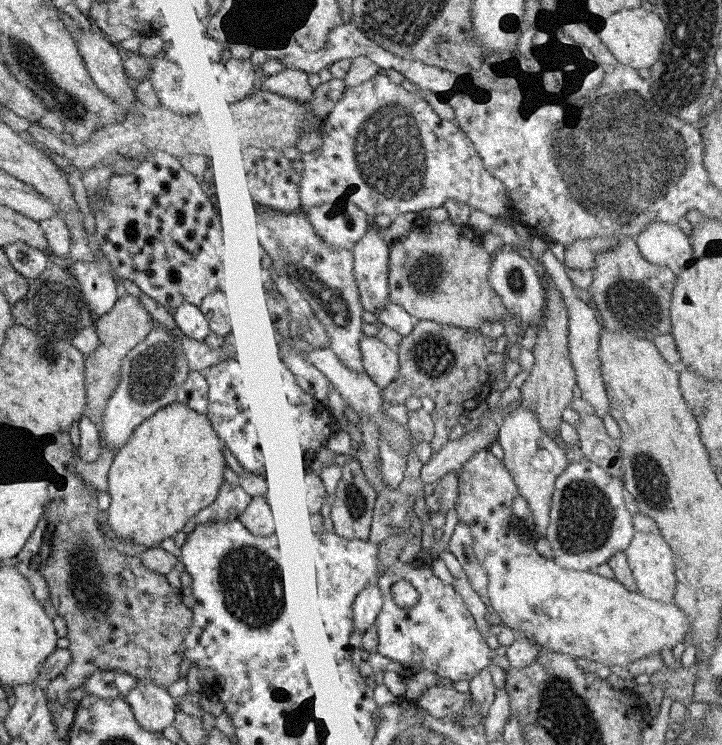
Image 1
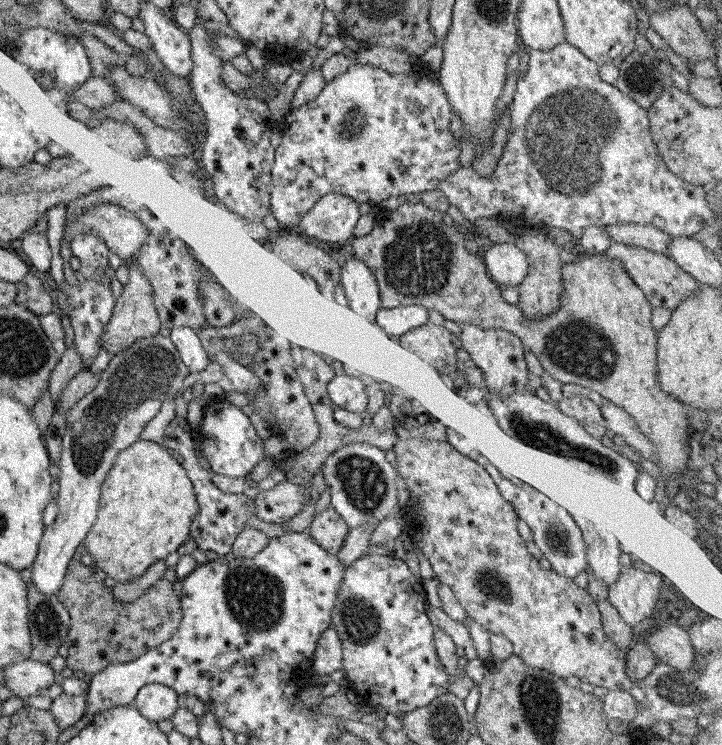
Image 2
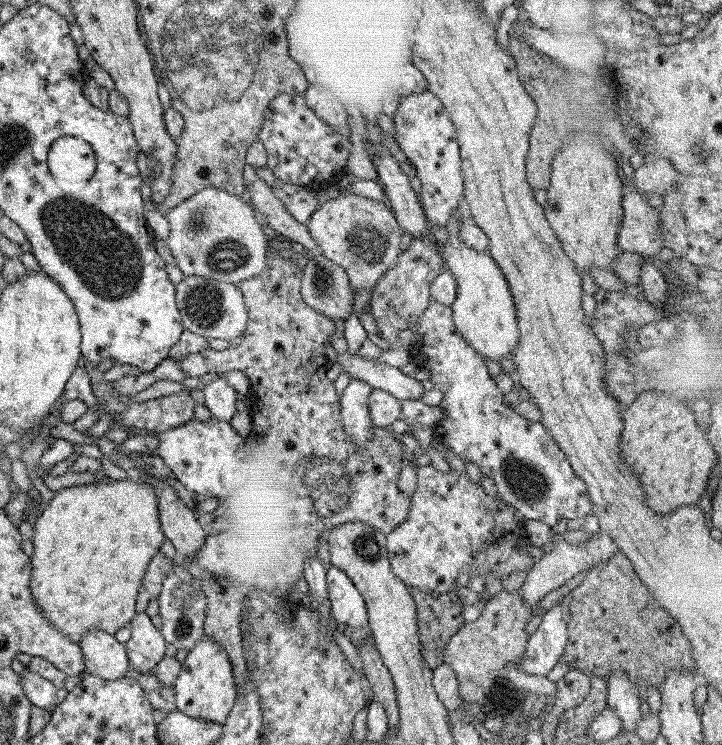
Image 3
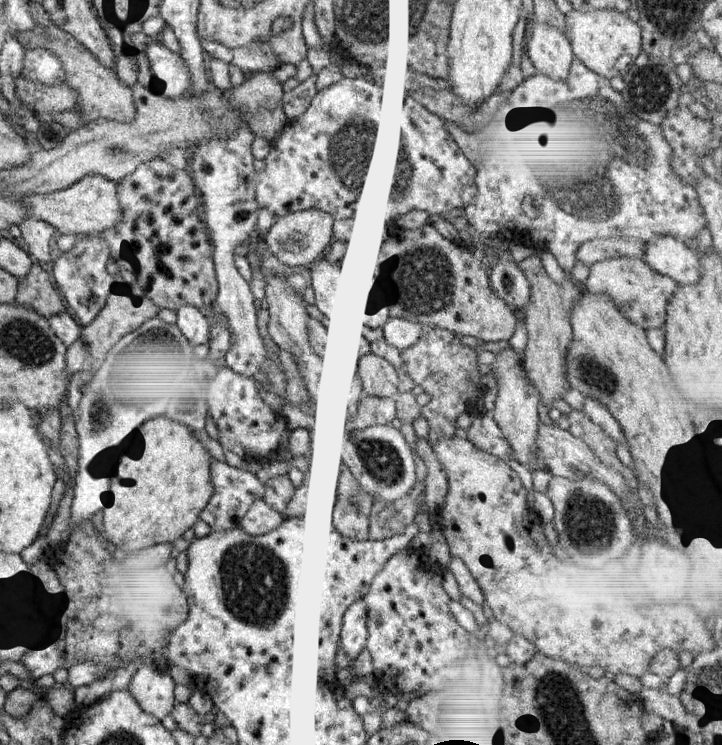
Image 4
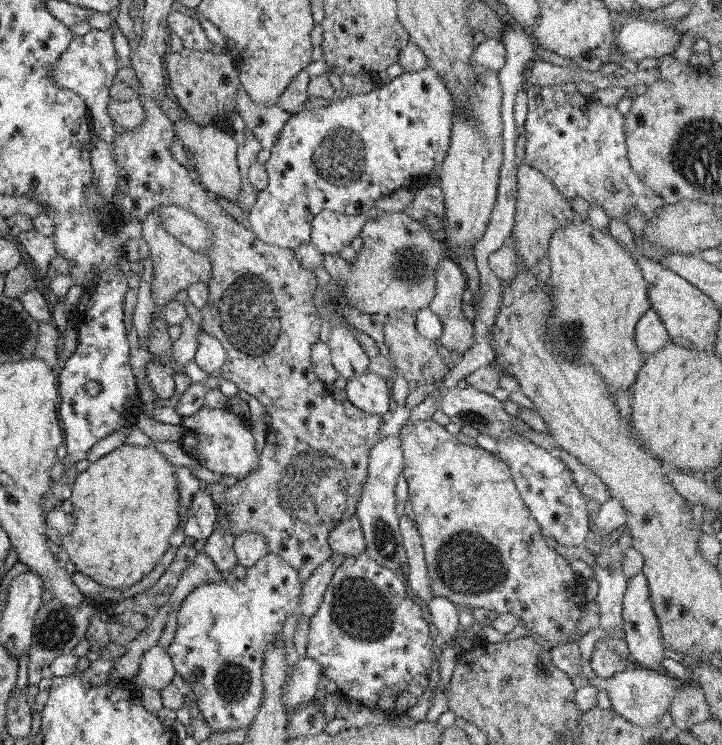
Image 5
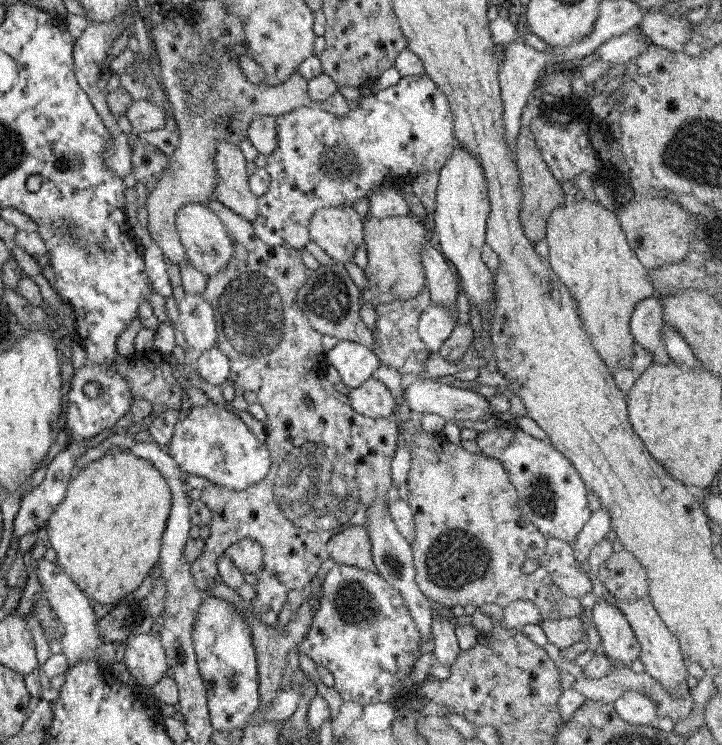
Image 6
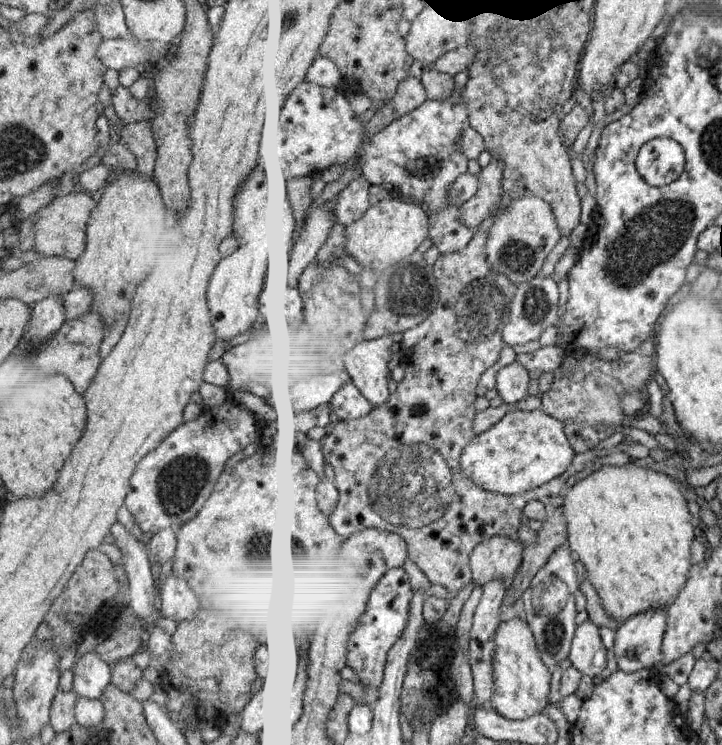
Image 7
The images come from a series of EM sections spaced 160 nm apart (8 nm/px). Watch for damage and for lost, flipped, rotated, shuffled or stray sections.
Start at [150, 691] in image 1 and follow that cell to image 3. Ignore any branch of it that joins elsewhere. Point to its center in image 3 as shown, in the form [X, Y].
[146, 649]

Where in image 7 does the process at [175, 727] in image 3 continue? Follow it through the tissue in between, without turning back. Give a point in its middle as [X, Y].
[539, 731]

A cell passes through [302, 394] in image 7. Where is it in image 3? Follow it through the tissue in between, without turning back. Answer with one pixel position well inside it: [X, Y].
[381, 376]

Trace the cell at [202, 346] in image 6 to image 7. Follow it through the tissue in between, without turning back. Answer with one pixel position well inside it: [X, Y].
[535, 304]

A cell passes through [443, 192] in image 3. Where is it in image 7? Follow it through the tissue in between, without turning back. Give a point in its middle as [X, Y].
[416, 158]

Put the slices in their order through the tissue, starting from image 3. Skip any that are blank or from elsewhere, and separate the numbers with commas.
3, 7, 6, 5, 2, 4, 1

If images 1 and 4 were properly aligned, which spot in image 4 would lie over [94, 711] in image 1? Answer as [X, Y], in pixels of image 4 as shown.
[100, 704]

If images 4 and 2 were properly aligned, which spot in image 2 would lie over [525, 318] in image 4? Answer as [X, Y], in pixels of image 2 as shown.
[524, 306]

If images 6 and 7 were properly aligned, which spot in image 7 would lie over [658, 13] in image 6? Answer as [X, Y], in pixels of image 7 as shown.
[57, 13]

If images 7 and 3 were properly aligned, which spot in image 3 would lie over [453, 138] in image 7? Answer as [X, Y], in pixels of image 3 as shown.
[280, 138]

